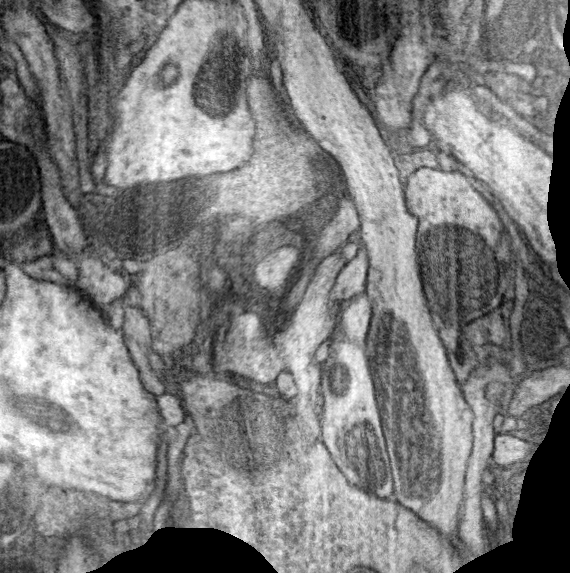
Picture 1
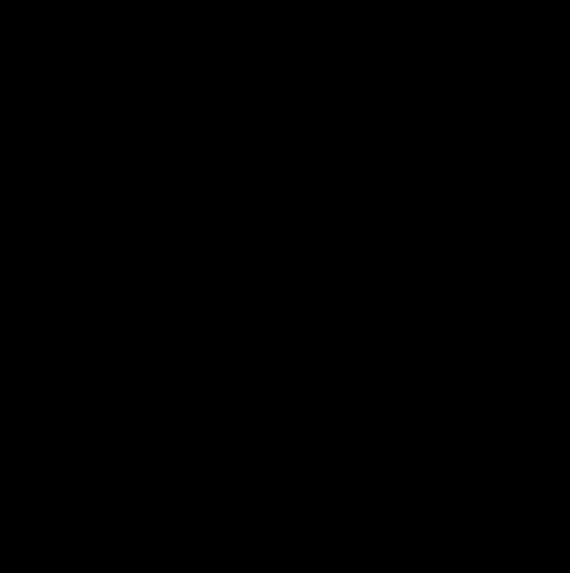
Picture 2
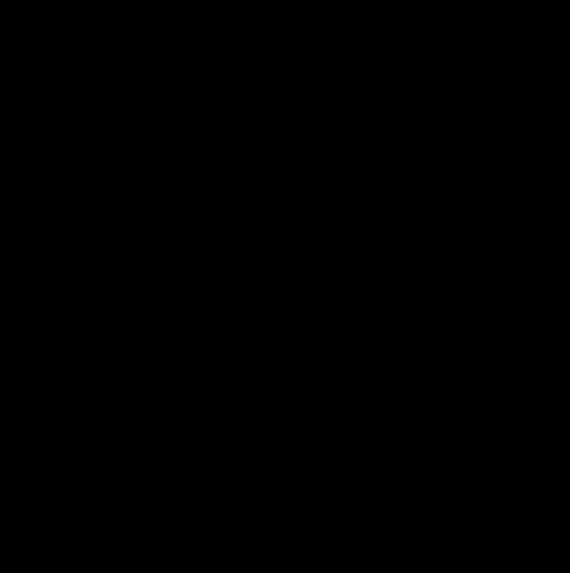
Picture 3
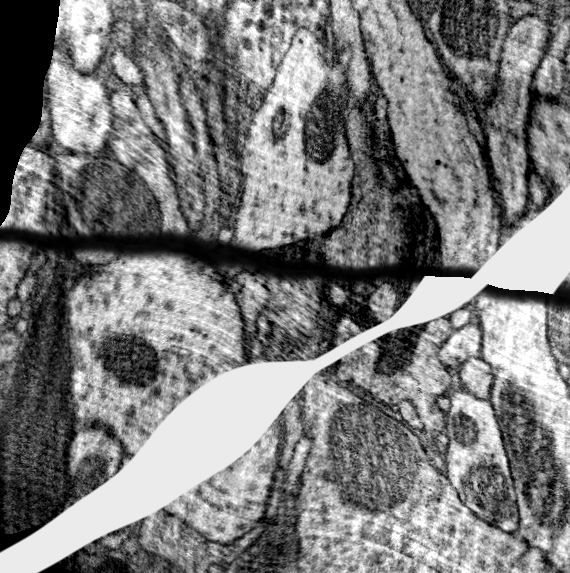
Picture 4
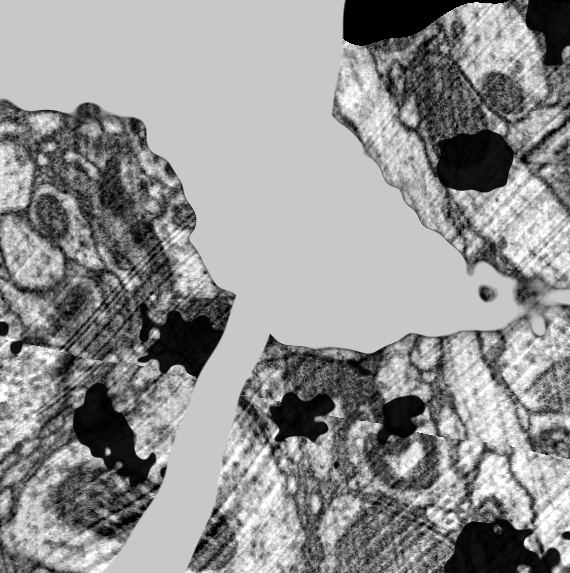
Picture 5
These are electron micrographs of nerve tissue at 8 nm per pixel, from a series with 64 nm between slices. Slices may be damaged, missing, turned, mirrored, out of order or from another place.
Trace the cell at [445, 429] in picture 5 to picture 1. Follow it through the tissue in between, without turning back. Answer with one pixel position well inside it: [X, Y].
[354, 320]

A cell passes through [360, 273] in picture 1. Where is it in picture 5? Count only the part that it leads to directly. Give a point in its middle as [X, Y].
[470, 451]

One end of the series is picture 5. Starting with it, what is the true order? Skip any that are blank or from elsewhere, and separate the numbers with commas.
5, 4, 1

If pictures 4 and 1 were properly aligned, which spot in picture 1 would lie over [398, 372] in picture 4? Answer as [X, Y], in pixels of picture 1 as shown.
[279, 340]

